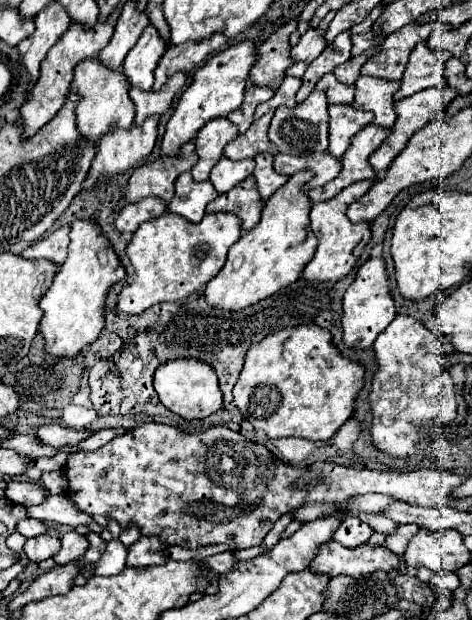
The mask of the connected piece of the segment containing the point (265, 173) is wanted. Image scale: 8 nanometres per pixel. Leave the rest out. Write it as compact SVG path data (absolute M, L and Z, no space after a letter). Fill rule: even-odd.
M257 153L255 155L255 179L257 179L257 185L259 185L259 193L261 193L261 199L267 201L289 177L287 175L279 175L275 169L273 169L273 155L271 153Z

